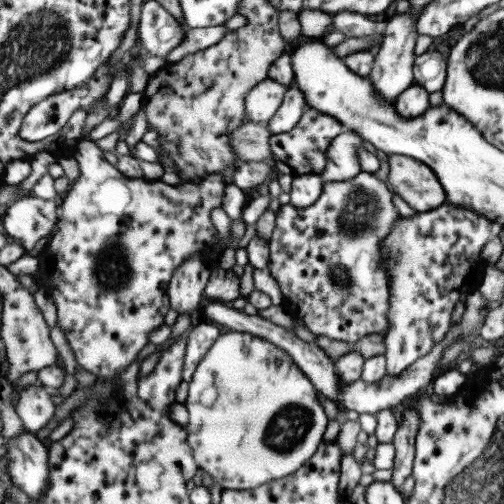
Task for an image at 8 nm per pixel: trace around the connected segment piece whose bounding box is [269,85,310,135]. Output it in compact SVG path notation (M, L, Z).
M292 86L287 92L284 104L276 113L276 116L269 122L274 135L292 132L302 120L304 111L310 108L304 91L300 86Z

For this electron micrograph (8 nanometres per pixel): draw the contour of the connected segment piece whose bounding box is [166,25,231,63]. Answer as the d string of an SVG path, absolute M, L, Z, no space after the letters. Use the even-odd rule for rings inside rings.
M226 25L211 26L208 28L188 27L183 43L176 50L173 50L173 53L166 58L166 62L178 62L186 58L189 54L206 50L218 44L230 30L231 28L228 28Z

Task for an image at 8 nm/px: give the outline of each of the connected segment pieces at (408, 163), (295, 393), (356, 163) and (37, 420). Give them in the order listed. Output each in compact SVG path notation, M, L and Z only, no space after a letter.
M402 154L389 155L388 181L393 191L414 211L430 212L446 202L436 174L422 161Z
M244 331L223 334L200 363L185 400L190 410L188 440L198 466L210 473L222 488L255 489L298 473L322 444L329 418L311 379L295 358L276 343Z
M344 129L327 150L327 163L320 178L323 183L347 182L354 179L359 172L360 161L357 148L362 146L363 138L354 131Z
M37 385L22 391L16 411L25 428L37 434L52 422L58 412L58 405L50 396L50 389Z

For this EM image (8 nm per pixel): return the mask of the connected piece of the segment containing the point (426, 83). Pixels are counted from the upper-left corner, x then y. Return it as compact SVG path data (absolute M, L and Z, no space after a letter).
M426 52L415 57L413 75L416 84L423 86L429 93L443 89L447 75L448 62L441 53Z

